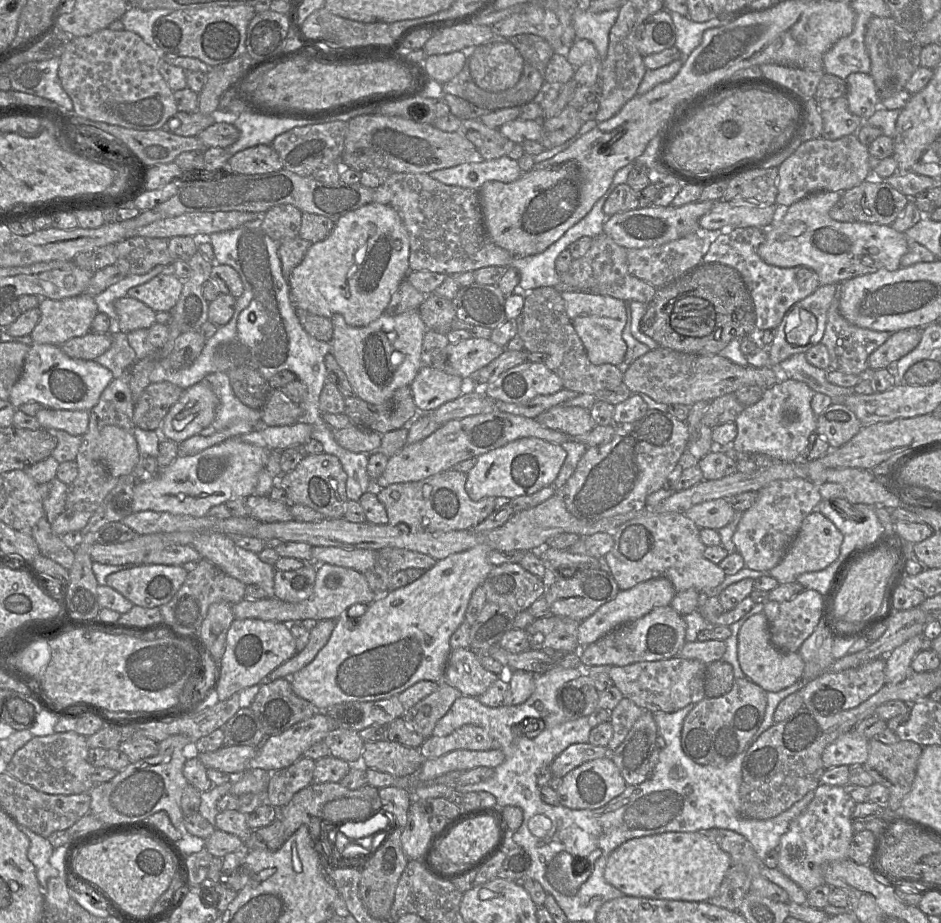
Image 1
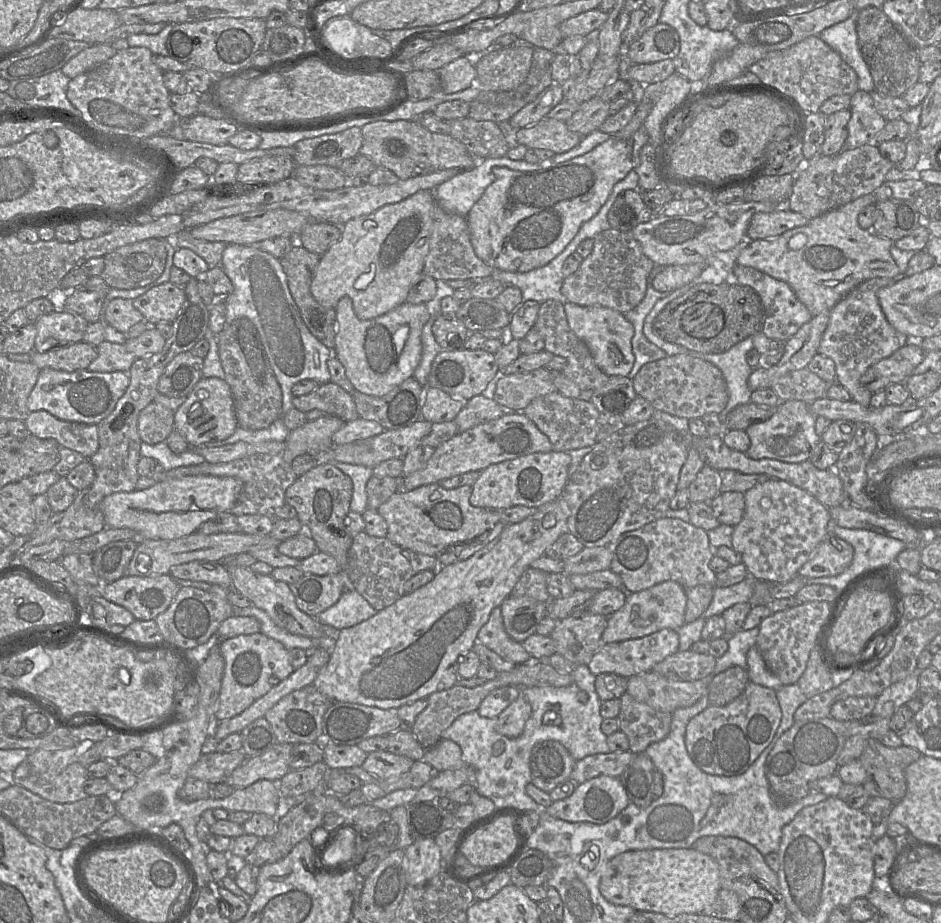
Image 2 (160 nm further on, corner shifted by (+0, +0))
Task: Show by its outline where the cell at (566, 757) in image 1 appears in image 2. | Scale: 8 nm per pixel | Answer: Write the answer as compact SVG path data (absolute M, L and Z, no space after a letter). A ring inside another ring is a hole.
M631 751L586 756L576 761L570 780L580 784L600 775L619 778L634 756Z

